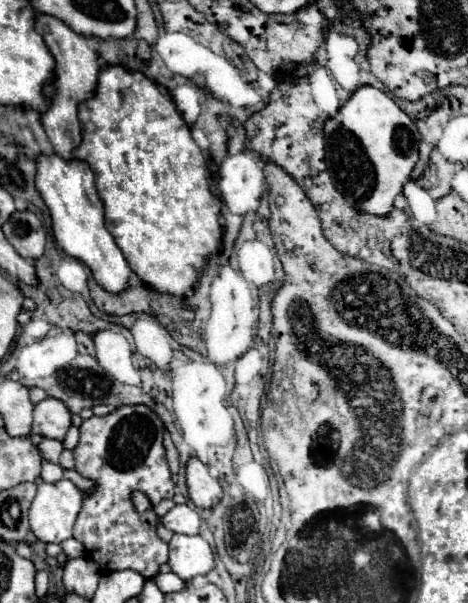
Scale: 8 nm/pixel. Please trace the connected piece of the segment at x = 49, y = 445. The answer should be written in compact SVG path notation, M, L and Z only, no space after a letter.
M44 438L44 440L40 442L40 454L42 454L42 458L46 458L46 460L50 460L50 462L54 462L54 464L58 462L62 450L64 450L64 446L62 446L62 442L58 442L58 440Z

